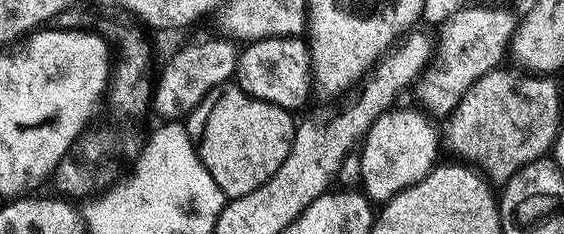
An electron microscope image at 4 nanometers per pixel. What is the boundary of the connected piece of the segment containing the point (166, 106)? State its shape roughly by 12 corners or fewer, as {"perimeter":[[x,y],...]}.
{"perimeter":[[226,37],[176,49],[158,71],[153,110],[183,120],[237,70]]}

